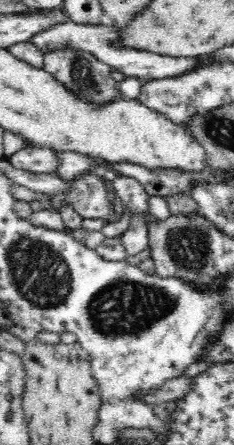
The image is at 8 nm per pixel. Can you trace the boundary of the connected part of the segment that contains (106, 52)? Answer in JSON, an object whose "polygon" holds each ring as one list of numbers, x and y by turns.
{"polygon":[[69,20,64,25,59,25,43,31,43,33,36,34,30,42,35,44,37,49,43,54,53,51,53,48,75,46,75,48,79,48,81,51,95,55,102,63,111,66,117,72,121,72,125,77,133,76,142,79,142,81,183,76,216,61,214,55,211,54,174,57,173,55,160,55,155,51,148,51,143,48,125,46,122,42,123,37,124,33,122,33,122,30,116,24,110,22,106,22,104,25,85,26,72,23]]}

